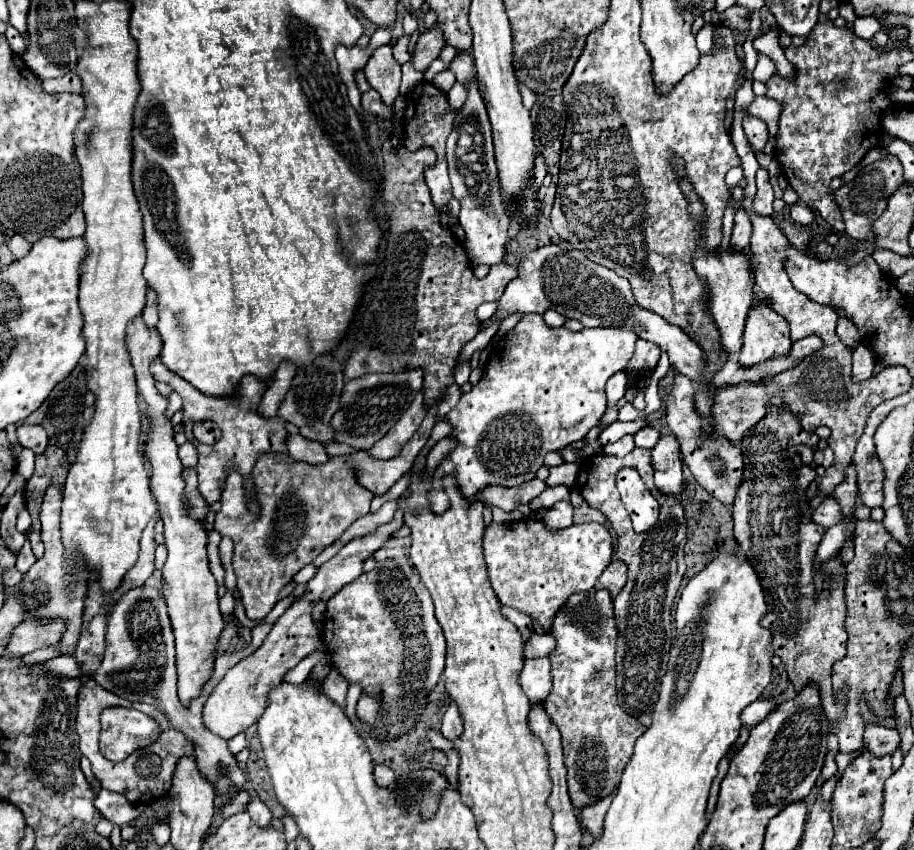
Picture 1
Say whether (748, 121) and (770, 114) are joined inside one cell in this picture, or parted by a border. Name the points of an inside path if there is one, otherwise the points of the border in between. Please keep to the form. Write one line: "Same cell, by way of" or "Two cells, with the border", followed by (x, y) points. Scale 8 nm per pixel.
Two cells, with the border (748, 115), (753, 115), (757, 118), (761, 118), (763, 122), (767, 123), (769, 139), (764, 151)

